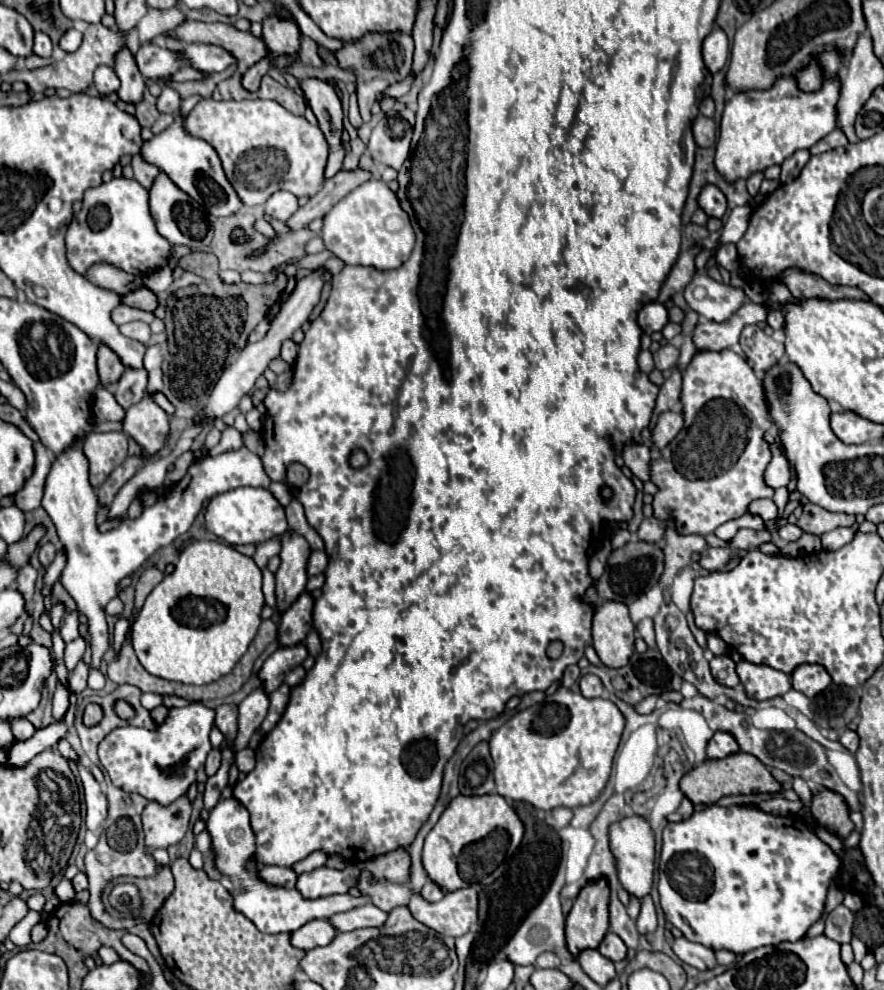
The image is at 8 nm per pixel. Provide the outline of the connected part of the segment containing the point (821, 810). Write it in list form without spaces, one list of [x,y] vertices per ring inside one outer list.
[[[822,790],[812,798],[810,812],[816,818],[816,822],[826,828],[830,834],[844,840],[852,830],[854,824],[848,816],[848,806],[844,804],[844,798],[832,790]]]

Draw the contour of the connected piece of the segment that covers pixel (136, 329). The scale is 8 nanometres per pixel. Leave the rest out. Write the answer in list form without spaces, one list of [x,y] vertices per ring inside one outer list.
[[[130,322],[130,324],[124,324],[120,326],[120,332],[132,340],[138,340],[142,344],[148,344],[150,340],[150,326],[144,324],[144,322]]]

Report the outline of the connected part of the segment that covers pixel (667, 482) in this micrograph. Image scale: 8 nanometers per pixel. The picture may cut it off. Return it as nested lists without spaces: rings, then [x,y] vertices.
[[[726,348],[726,350],[720,350],[720,352],[712,352],[712,350],[698,350],[694,354],[694,358],[690,360],[690,364],[686,366],[684,370],[684,386],[682,386],[682,396],[680,396],[684,408],[684,432],[680,432],[676,436],[676,440],[672,440],[672,444],[668,444],[664,450],[662,450],[662,458],[660,458],[660,464],[656,460],[652,460],[652,482],[658,486],[658,492],[654,496],[654,516],[660,518],[660,520],[666,520],[670,516],[674,516],[676,524],[678,524],[678,530],[682,534],[712,534],[720,524],[728,522],[728,520],[734,520],[734,518],[740,518],[742,514],[746,514],[746,508],[752,500],[756,498],[770,498],[774,492],[772,488],[764,488],[764,468],[768,466],[768,460],[770,460],[770,448],[768,444],[764,442],[764,432],[766,428],[772,426],[772,422],[768,420],[768,408],[764,408],[764,390],[760,388],[760,378],[754,376],[750,364],[738,356],[734,350]]]

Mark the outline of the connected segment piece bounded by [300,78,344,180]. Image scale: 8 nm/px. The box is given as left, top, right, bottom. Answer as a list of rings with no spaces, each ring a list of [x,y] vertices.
[[[318,78],[300,80],[300,88],[330,144],[330,158],[326,166],[326,180],[328,180],[342,168],[342,158],[344,158],[344,150],[340,146],[340,130],[343,129],[341,101],[336,90],[328,82]]]

